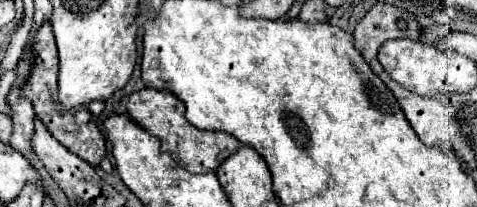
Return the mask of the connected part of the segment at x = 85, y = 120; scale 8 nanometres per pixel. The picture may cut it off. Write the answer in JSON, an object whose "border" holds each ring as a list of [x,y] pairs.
{"border":[[[45,22],[41,24],[41,28],[35,30],[33,34],[33,42],[31,46],[27,46],[25,50],[31,52],[33,56],[33,68],[31,74],[25,82],[25,86],[21,86],[21,96],[31,100],[37,118],[49,128],[49,132],[73,154],[77,154],[79,158],[83,158],[85,162],[97,166],[101,162],[101,158],[107,154],[107,146],[105,146],[105,138],[101,134],[101,130],[97,128],[97,120],[93,118],[93,114],[87,108],[77,108],[71,112],[65,112],[59,106],[57,100],[57,48],[55,48],[55,38],[53,38],[53,30],[51,24]]]}

